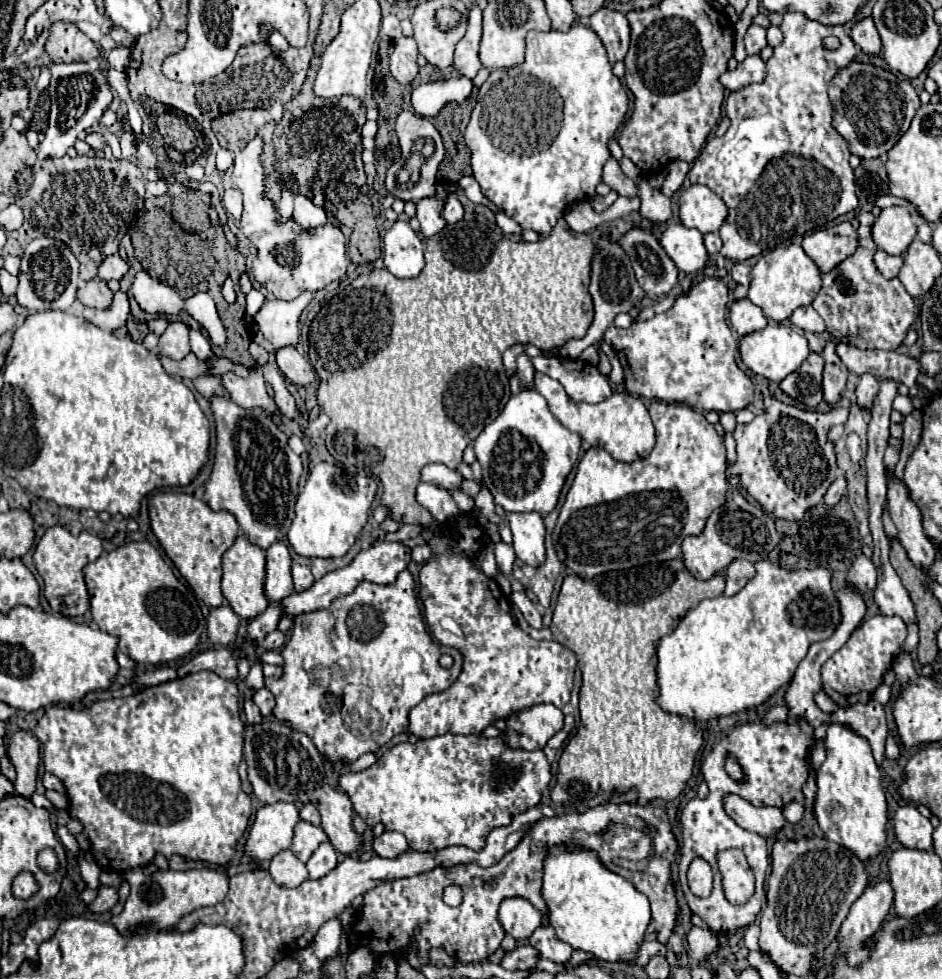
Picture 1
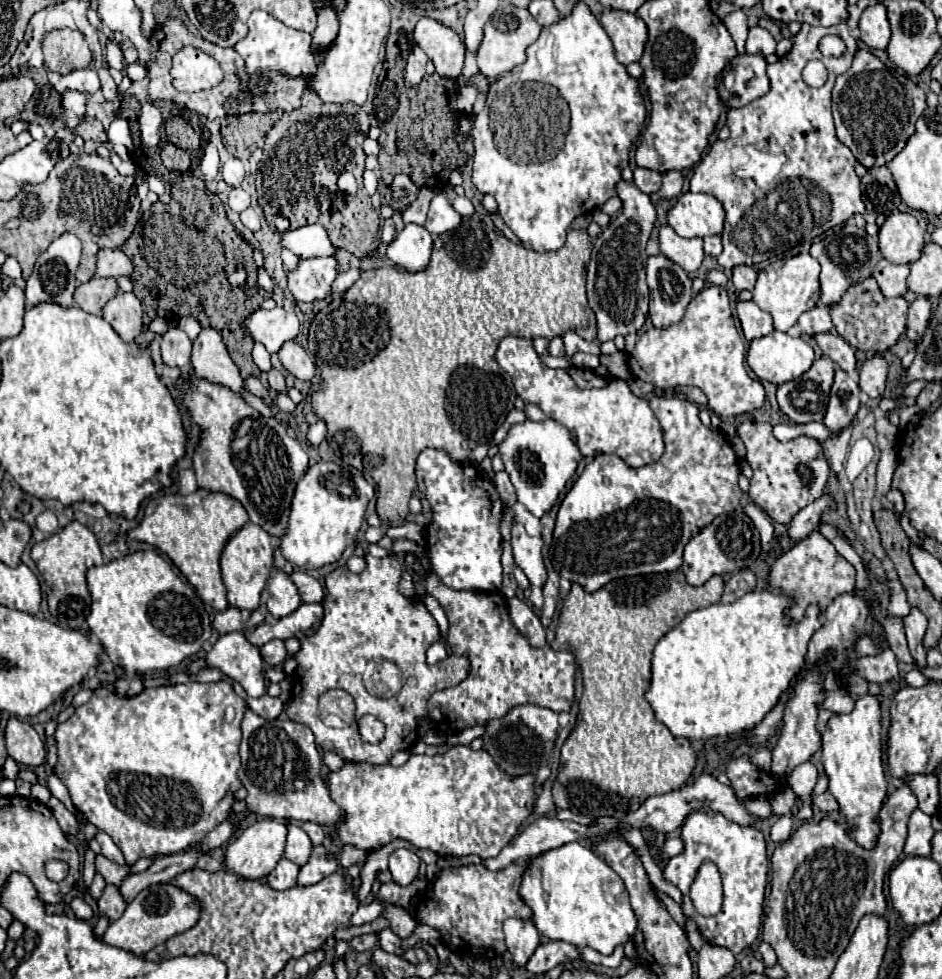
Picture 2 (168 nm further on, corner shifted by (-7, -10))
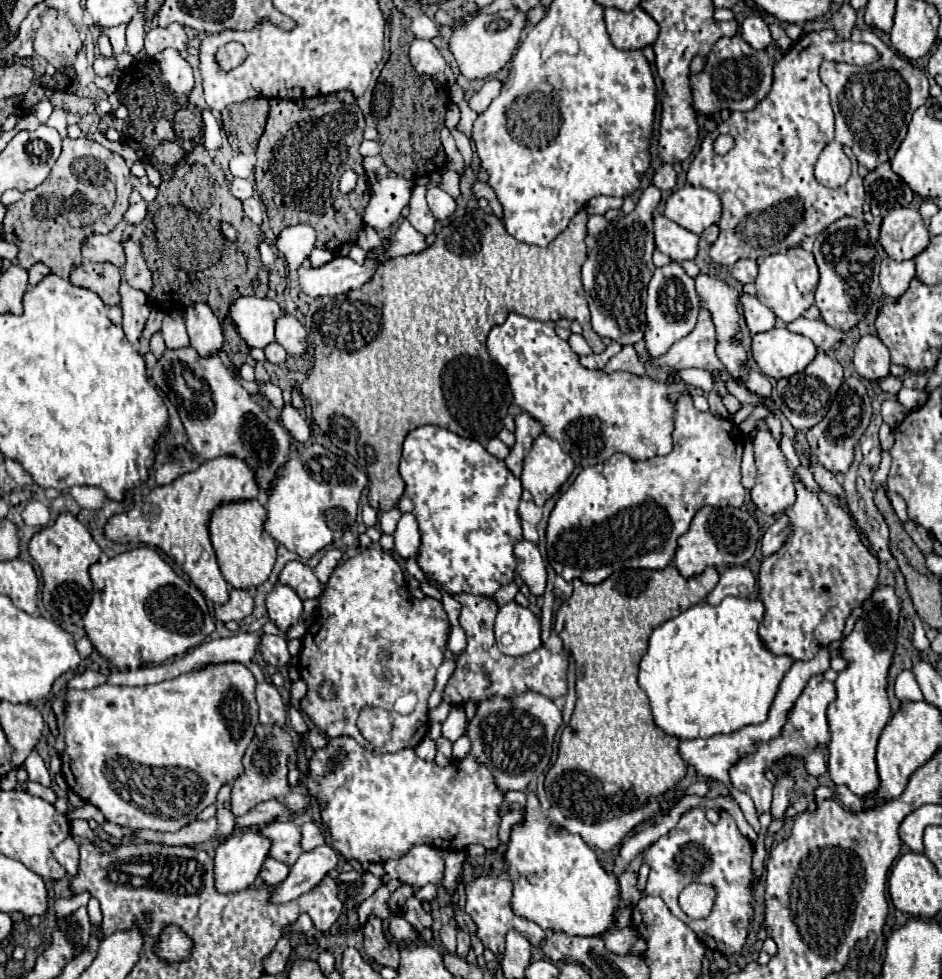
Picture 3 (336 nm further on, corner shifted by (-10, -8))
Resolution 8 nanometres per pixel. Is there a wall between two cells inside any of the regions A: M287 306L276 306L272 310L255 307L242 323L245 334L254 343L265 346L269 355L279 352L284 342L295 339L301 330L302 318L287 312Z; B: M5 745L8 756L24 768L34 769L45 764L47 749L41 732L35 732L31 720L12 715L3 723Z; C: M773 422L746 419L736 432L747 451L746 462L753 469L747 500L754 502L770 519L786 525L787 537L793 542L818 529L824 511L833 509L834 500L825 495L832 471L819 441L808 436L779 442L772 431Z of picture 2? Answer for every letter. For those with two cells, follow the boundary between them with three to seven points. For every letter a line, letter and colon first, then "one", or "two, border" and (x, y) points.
A: one
B: one
C: two, border (824, 496), (818, 497), (811, 503), (801, 507), (786, 525)

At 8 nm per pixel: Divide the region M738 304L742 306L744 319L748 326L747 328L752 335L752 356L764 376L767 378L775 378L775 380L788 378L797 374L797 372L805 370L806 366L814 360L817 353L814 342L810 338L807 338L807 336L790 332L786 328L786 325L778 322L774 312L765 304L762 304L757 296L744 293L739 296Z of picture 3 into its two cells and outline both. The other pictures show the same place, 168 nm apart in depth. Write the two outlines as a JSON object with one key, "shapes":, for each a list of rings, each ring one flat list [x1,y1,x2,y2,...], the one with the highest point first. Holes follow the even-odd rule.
{"shapes":[[[744,293,739,296,738,304,742,306,744,319,751,335,768,332,777,326,778,319,774,312,762,304,757,296]],[[781,322,772,330,753,334,751,338,752,356,767,378,780,380,793,376,805,370,816,357,814,342,807,336,790,332]]]}

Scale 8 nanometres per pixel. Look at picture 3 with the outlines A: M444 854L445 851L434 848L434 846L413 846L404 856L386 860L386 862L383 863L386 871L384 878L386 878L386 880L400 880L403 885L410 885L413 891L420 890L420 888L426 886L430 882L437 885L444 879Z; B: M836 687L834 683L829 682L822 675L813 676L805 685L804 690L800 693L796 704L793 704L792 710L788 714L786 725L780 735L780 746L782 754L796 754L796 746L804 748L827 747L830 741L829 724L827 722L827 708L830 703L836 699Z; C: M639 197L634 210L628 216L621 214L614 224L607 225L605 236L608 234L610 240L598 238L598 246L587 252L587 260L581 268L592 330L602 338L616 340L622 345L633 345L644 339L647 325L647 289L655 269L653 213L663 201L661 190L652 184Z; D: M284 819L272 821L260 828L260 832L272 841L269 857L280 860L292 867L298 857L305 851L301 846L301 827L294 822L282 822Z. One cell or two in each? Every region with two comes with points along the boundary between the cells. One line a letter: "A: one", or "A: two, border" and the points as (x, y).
A: one
B: one
C: one
D: one

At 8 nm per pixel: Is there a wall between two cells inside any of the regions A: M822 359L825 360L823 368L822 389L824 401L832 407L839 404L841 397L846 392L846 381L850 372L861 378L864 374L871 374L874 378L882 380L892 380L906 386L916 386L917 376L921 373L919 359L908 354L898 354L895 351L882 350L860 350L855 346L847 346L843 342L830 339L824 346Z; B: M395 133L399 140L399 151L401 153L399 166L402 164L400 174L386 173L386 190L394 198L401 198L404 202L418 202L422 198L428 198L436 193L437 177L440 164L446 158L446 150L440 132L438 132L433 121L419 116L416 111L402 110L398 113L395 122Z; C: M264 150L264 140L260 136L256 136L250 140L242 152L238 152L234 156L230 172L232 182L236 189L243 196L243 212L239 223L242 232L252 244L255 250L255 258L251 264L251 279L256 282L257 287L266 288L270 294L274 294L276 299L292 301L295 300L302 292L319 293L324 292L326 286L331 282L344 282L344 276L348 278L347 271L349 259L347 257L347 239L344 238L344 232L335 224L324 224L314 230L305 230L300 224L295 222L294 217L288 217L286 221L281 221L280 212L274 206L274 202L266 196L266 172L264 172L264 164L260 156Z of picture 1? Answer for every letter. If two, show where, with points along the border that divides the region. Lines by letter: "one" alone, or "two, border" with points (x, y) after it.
A: two, border (837, 342), (835, 344), (835, 351), (843, 365), (850, 371)
B: one
C: one

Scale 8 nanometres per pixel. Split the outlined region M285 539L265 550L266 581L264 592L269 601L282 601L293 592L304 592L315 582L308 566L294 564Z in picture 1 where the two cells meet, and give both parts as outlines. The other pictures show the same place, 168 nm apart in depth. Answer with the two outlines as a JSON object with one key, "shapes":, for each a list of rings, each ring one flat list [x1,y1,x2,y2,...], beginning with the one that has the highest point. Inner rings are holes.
{"shapes":[[[285,539,274,542,265,550,266,581,264,592,269,601,282,601,293,593,289,545]],[[292,563,291,576,293,578,293,592,304,592,315,582,315,578,312,577,310,568,300,563]]]}

